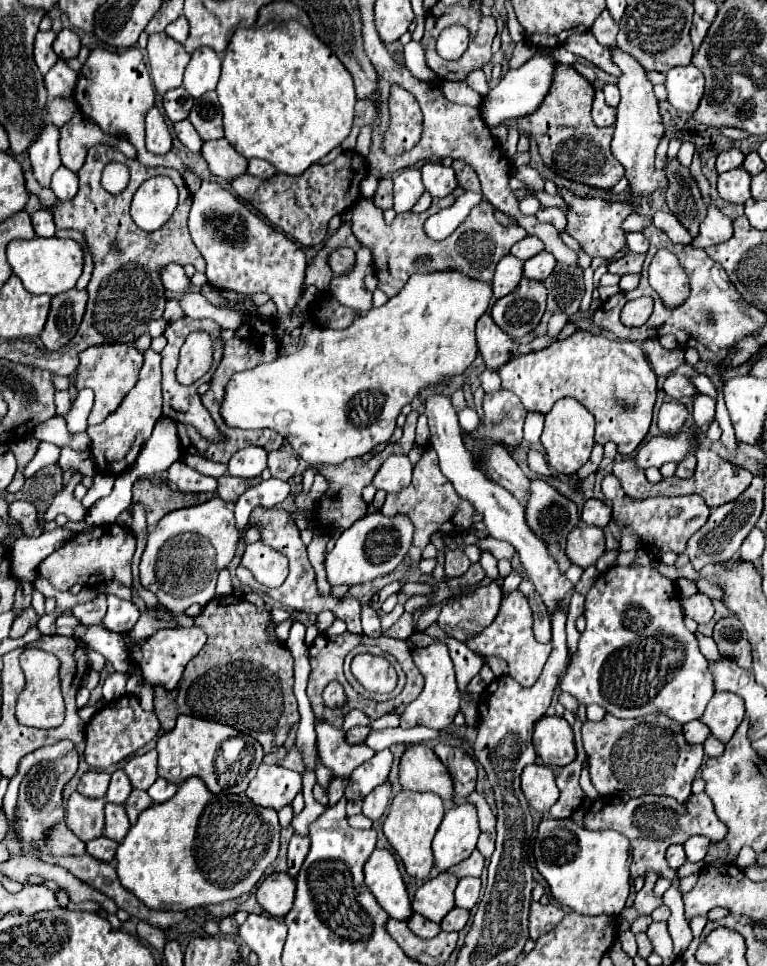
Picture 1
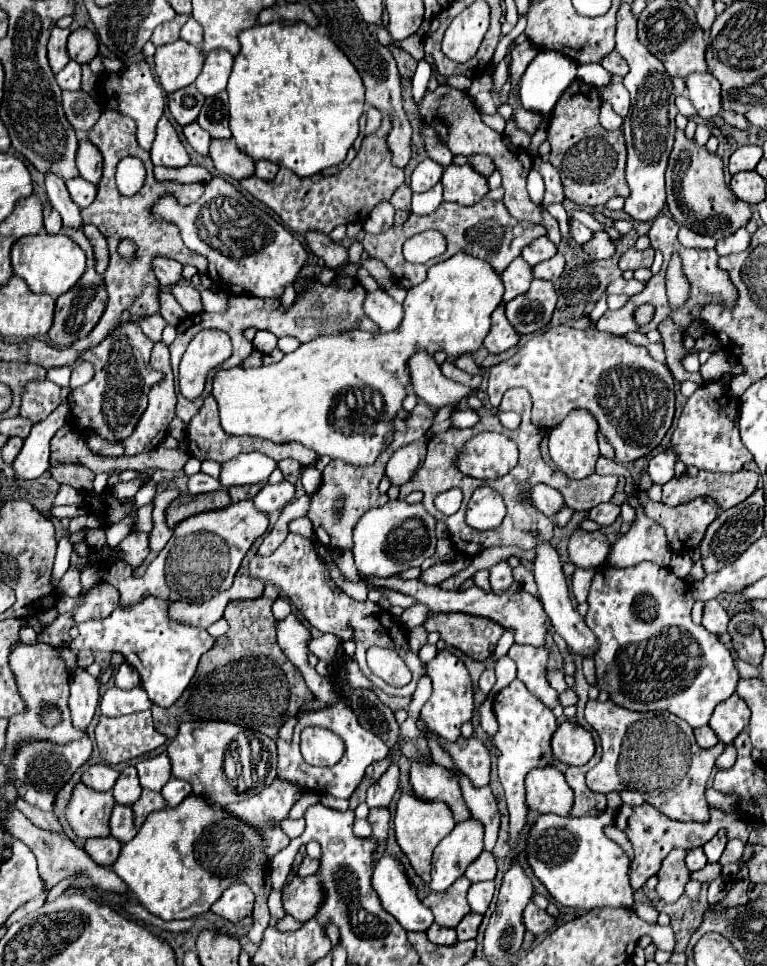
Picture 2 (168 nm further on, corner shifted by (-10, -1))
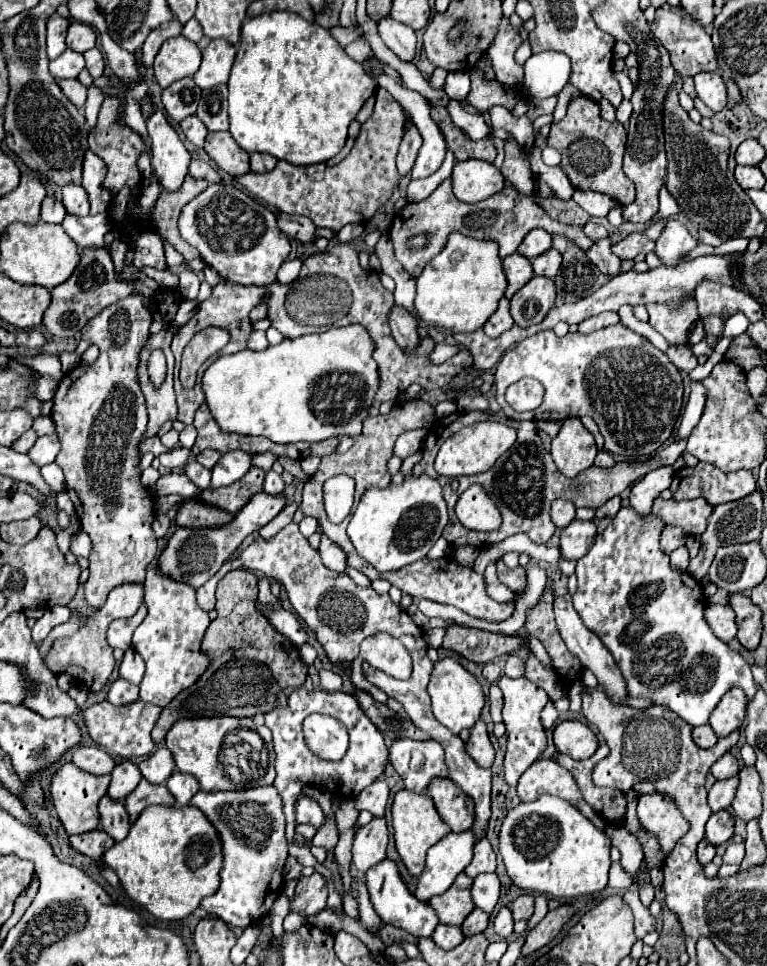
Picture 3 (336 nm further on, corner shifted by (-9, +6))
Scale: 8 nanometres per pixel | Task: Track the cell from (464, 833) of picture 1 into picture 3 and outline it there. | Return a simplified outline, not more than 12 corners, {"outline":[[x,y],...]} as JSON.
{"outline":[[473,831],[449,833],[427,851],[415,895],[451,887],[473,857]]}

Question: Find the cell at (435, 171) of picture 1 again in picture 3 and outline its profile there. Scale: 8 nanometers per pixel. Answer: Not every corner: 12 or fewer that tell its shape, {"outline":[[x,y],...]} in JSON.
{"outline":[[459,161],[453,193],[479,203],[503,189],[493,163]]}

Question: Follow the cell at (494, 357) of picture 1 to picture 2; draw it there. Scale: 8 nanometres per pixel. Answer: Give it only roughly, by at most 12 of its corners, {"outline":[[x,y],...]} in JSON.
{"outline":[[504,306],[492,312],[492,326],[484,338],[490,354],[518,344],[518,332],[508,322]]}

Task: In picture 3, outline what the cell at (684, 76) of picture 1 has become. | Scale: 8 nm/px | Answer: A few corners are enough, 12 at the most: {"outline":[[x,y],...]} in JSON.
{"outline":[[719,71],[693,77],[697,97],[711,109],[727,105]]}

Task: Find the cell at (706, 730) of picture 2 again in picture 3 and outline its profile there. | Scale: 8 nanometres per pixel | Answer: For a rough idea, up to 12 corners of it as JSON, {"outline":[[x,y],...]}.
{"outline":[[709,725],[693,727],[693,741],[699,747],[713,747],[717,735]]}

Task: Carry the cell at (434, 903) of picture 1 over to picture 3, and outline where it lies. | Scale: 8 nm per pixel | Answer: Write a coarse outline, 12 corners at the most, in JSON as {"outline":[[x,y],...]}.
{"outline":[[457,875],[439,897],[431,897],[443,925],[461,925],[475,909],[473,879]]}

